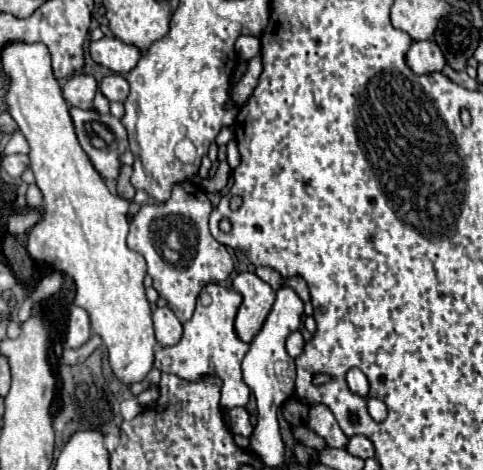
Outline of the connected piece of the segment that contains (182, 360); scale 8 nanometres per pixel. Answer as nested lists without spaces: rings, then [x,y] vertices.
[[[206,284],[196,300],[196,310],[192,318],[184,324],[182,340],[174,346],[158,348],[156,360],[154,360],[154,366],[160,372],[170,372],[190,382],[198,382],[204,376],[220,378],[222,380],[222,386],[220,386],[222,410],[246,406],[250,400],[250,388],[244,384],[242,372],[240,372],[240,364],[250,344],[244,344],[234,330],[234,318],[240,304],[242,304],[242,296],[238,292],[224,288],[220,284]]]

